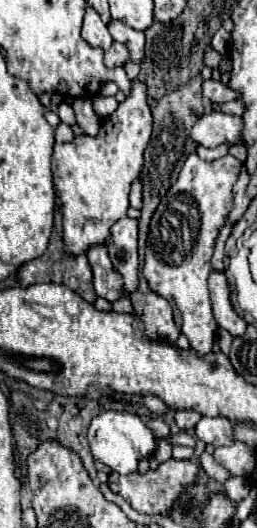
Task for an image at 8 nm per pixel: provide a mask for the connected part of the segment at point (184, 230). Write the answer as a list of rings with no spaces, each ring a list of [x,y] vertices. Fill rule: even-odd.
[[[191,153],[165,201],[153,213],[143,261],[143,275],[151,291],[165,297],[177,309],[179,331],[189,339],[189,345],[207,355],[215,343],[217,323],[211,313],[207,277],[211,273],[211,257],[215,239],[225,225],[225,217],[233,209],[233,185],[239,177],[241,161],[225,155],[215,161],[203,161]]]

